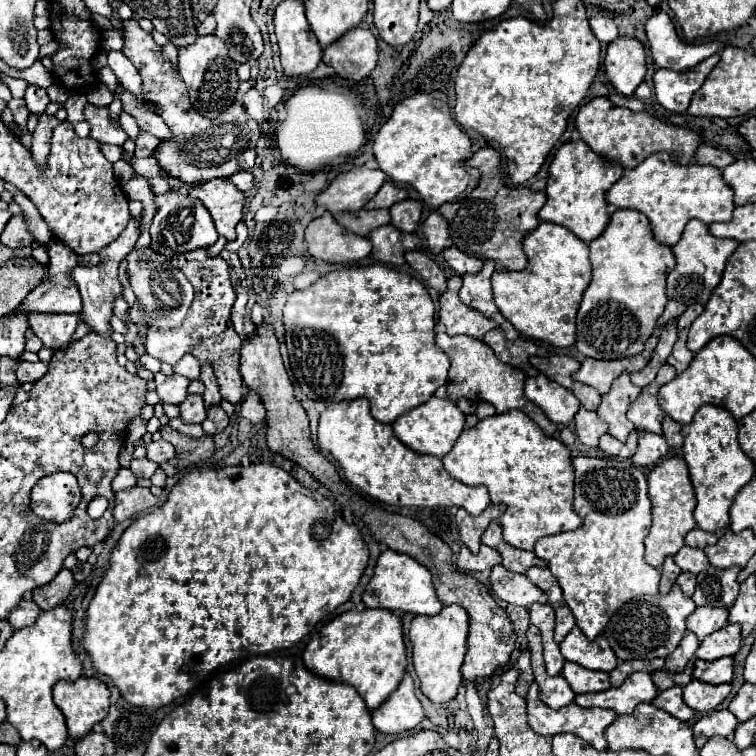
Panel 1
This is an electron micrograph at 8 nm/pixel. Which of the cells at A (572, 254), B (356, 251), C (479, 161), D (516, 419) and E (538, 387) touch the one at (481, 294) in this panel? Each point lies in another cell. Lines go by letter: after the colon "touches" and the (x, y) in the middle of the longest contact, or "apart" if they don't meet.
A: touches (499, 310)
B: apart
C: touches (491, 260)
D: apart
E: apart

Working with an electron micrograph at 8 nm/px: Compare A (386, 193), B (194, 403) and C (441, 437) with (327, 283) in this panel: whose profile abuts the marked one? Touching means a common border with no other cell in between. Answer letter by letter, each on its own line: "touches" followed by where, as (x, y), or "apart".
A: apart
B: apart
C: touches (412, 408)

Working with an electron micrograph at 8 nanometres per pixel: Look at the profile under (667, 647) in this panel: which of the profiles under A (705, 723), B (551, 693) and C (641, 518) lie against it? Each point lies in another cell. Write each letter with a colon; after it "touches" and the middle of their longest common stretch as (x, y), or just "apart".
A: apart
B: apart
C: touches (624, 604)

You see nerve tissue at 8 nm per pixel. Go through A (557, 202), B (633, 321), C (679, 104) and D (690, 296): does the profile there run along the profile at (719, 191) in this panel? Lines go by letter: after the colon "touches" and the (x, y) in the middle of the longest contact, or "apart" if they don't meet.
A: touches (611, 186)
B: touches (649, 225)
C: apart
D: touches (685, 225)

